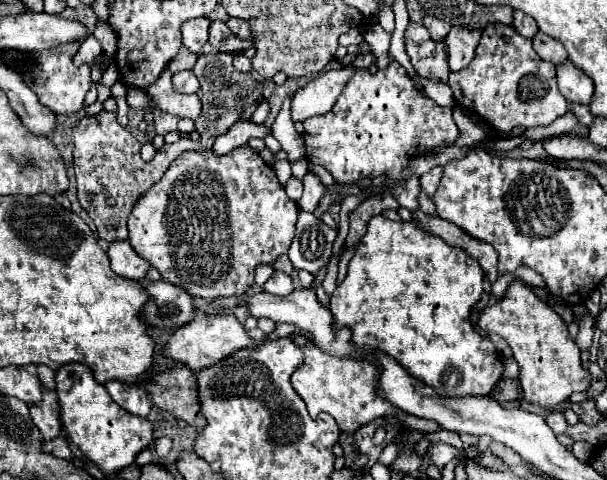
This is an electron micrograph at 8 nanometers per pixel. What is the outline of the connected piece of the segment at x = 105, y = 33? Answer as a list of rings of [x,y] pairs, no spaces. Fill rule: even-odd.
[[[100,21],[98,25],[96,25],[96,29],[94,29],[94,37],[100,41],[100,45],[102,45],[102,49],[104,49],[104,53],[108,55],[108,59],[110,59],[110,63],[116,63],[116,51],[118,51],[118,47],[116,47],[116,33],[108,27],[108,23],[104,23],[104,21]]]

